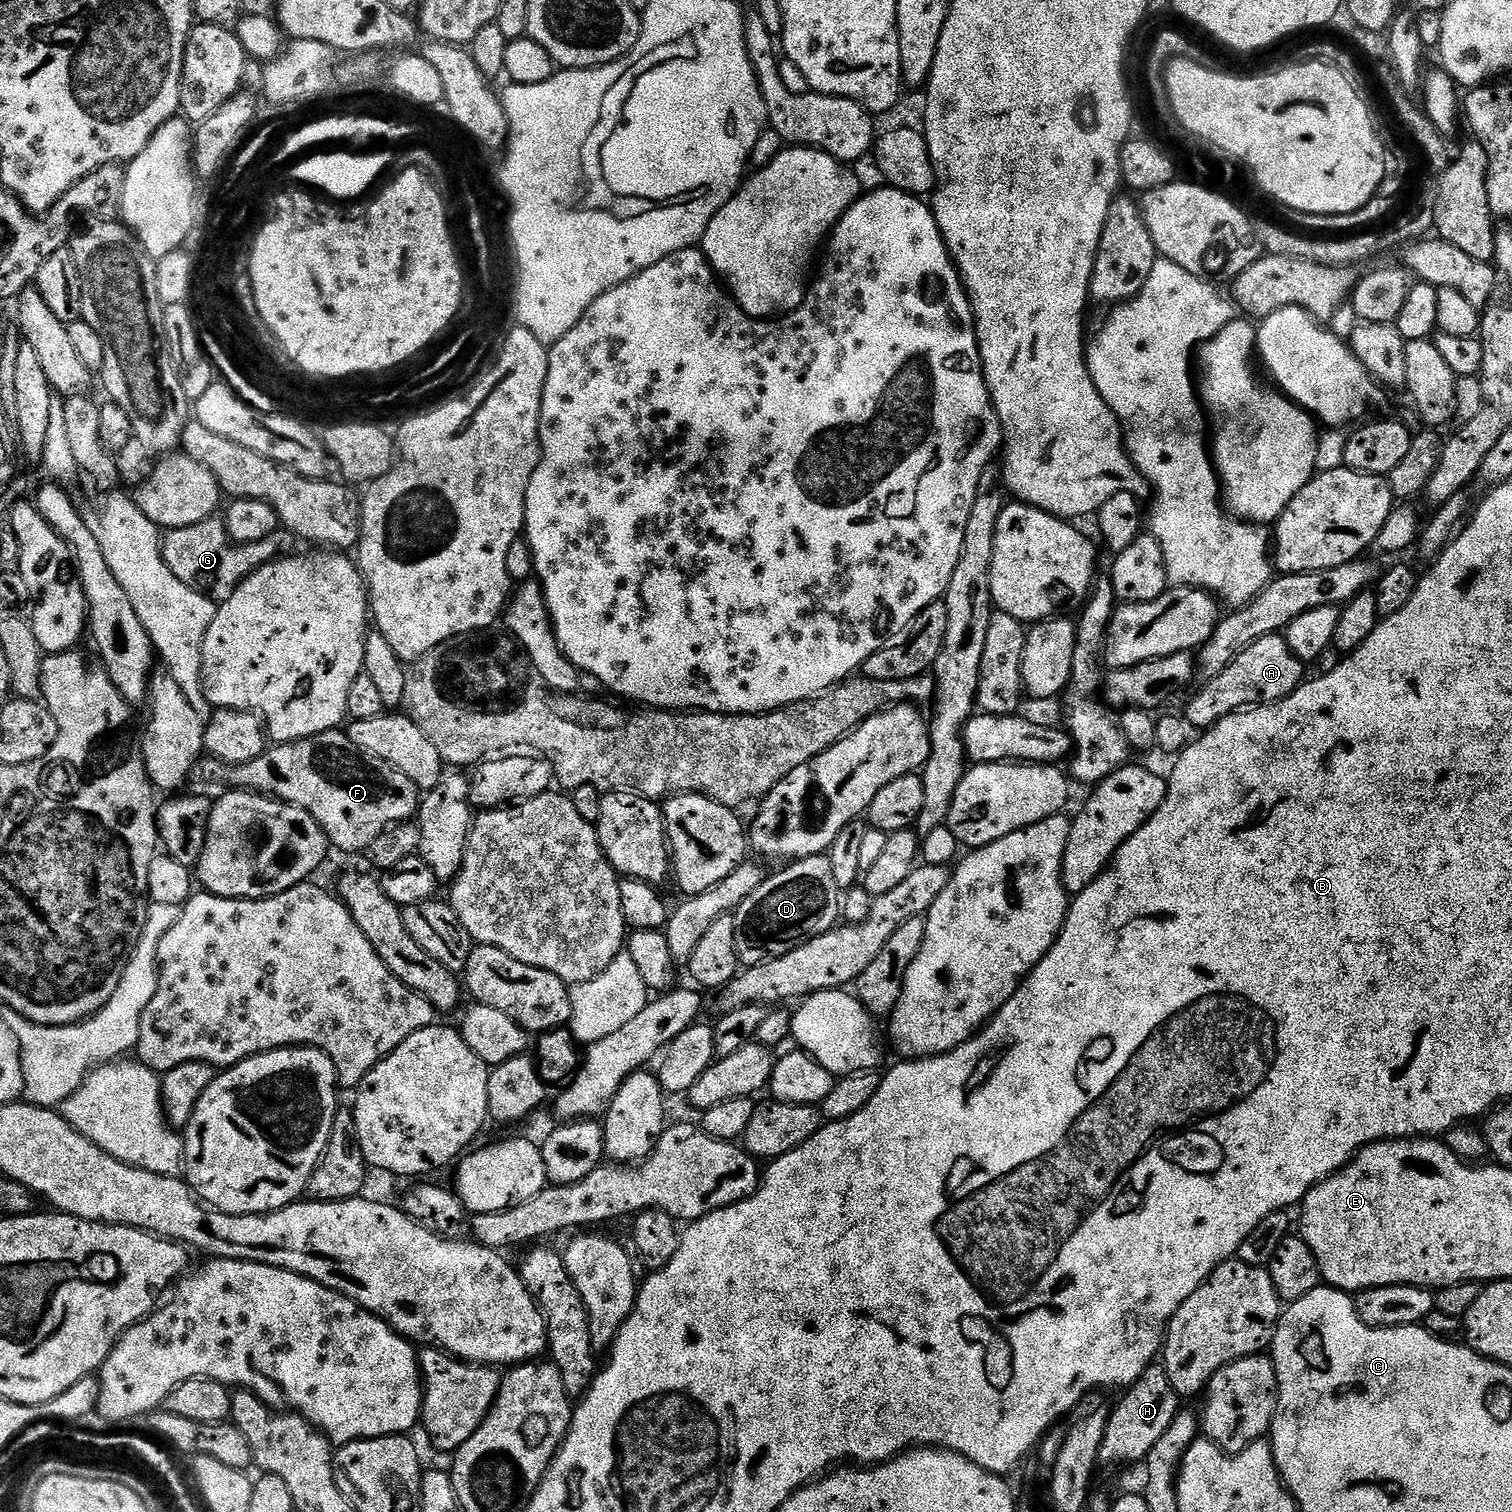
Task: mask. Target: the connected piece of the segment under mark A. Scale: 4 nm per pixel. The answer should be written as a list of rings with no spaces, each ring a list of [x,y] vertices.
[[[1283,635],[1258,638],[1258,642],[1242,650],[1242,654],[1238,654],[1238,658],[1234,658],[1234,662],[1230,662],[1230,666],[1226,666],[1226,670],[1218,674],[1218,678],[1203,685],[1204,689],[1188,704],[1187,723],[1193,729],[1207,730],[1222,718],[1249,706],[1274,704],[1278,700],[1284,700],[1300,687],[1305,679],[1304,671],[1305,665],[1293,655]]]

